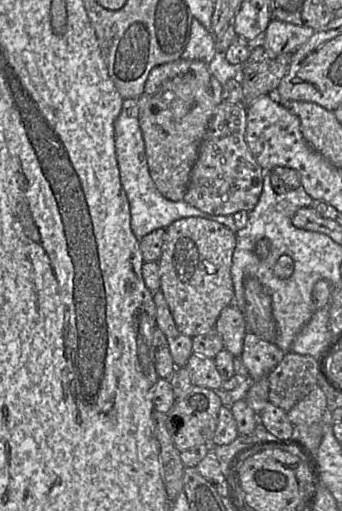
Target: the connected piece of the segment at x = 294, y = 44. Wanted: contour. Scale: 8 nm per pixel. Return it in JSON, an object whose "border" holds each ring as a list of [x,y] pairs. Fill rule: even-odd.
{"border":[[[271,20],[260,40],[251,43],[262,43],[267,50],[272,51],[274,54],[293,54],[297,48],[306,43],[315,32],[314,29],[309,27],[302,27],[283,21]]]}

